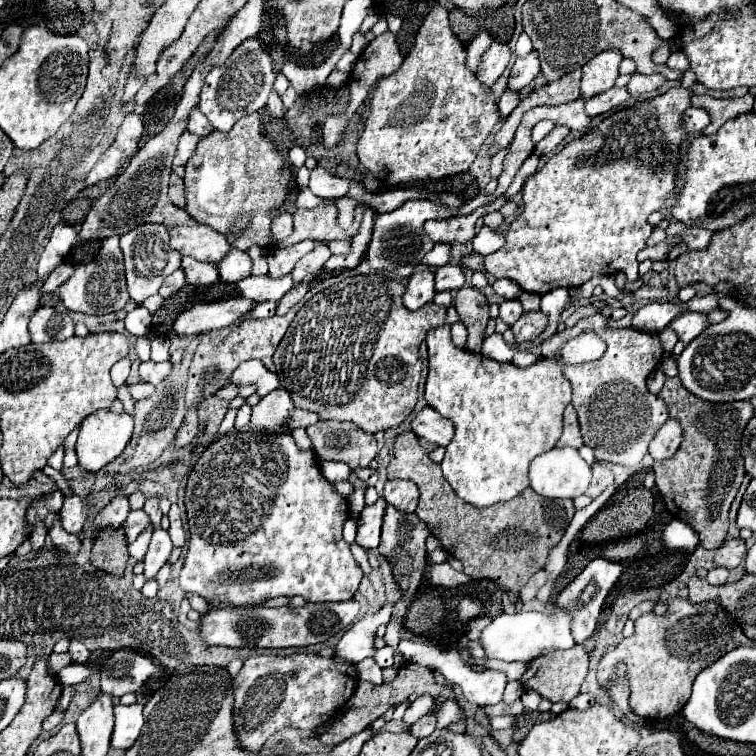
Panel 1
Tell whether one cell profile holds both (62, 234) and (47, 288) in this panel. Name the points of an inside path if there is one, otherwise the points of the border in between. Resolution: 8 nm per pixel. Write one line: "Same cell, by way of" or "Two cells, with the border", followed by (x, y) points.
Two cells, with the border (41, 283), (44, 283), (48, 279), (48, 276), (50, 276), (50, 274), (60, 264), (63, 264), (64, 262)

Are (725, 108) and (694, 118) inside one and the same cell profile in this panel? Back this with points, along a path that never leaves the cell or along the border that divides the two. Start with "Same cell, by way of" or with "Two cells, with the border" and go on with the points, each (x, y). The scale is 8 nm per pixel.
Two cells, with the border (691, 105), (706, 110), (706, 112), (708, 112), (708, 114), (710, 115), (710, 125), (707, 127), (705, 132)

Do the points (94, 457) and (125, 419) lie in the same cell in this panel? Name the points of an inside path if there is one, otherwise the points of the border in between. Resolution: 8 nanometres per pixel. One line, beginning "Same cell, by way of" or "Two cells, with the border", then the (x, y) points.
Same cell, by way of (111, 438)

